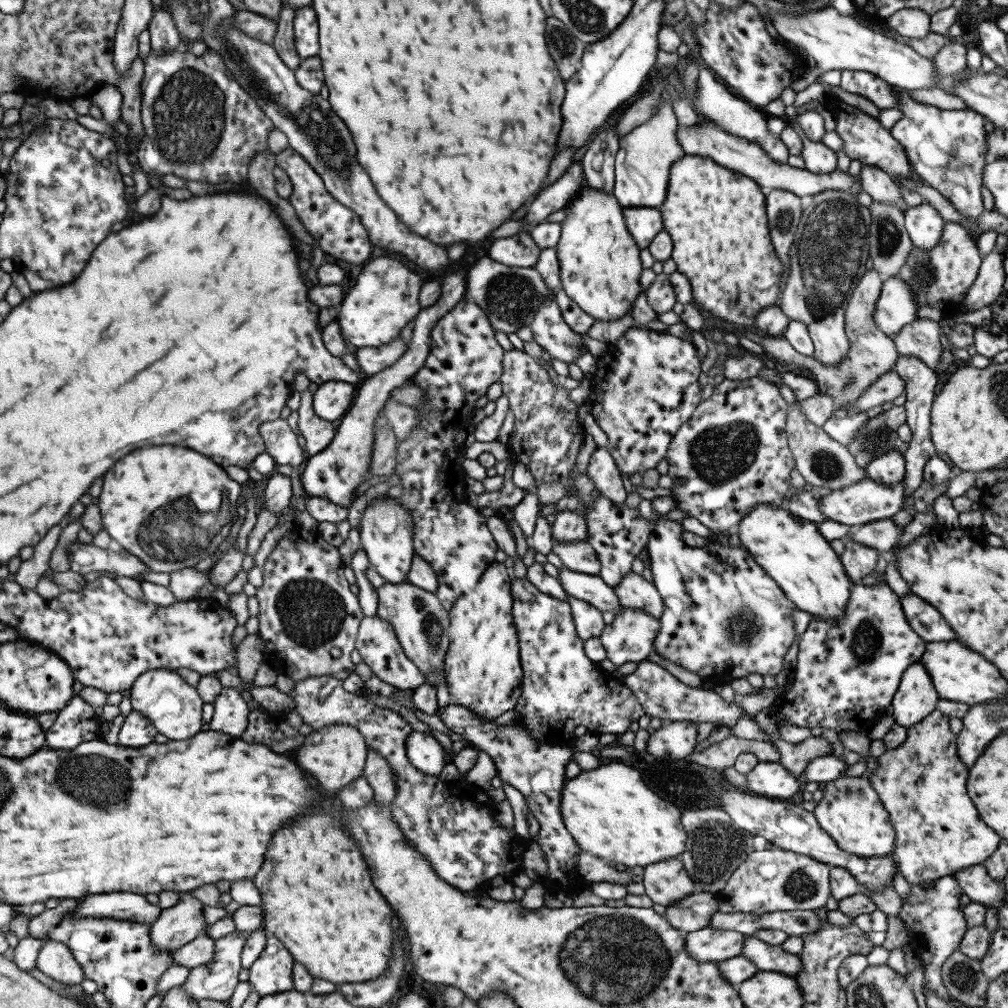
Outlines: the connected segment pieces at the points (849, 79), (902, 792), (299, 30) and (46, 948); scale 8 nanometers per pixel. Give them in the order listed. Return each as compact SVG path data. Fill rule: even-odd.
M844 70L839 86L846 92L870 99L880 109L897 108L899 105L894 86L869 72Z
M934 710L920 723L907 730L907 738L900 747L888 749L878 759L874 774L867 775L873 789L881 797L895 830L895 858L902 876L910 883L927 888L931 882L956 874L970 865L982 865L997 848L1000 836L986 825L967 793L968 768L960 762L956 752L957 735L950 727L950 717Z
M310 5L295 10L293 35L300 58L313 57L319 53L319 24L315 10Z
M55 940L45 941L37 956L36 969L62 984L81 984L85 979L72 951Z

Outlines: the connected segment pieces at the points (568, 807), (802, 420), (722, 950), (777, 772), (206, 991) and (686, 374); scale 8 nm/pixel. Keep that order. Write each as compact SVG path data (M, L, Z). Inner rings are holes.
M604 763L595 770L582 770L582 773L568 779L561 791L562 822L582 851L606 861L613 860L623 868L646 867L679 856L685 851L688 838L680 822L680 810L668 800L656 796L642 782L640 774L638 770L623 763Z
M798 401L787 406L785 431L795 460L795 468L805 478L805 482L812 487L818 486L818 488L836 491L838 488L852 486L864 480L864 477L868 477L866 470L857 465L847 447L834 440L822 427L812 424L799 406L801 404Z
M710 926L684 934L686 950L698 962L722 962L742 954L747 935Z
M759 762L747 776L747 792L771 800L787 800L799 791L798 777L779 762Z
M235 930L224 937L215 940L215 949L212 963L202 964L198 968L190 969L190 975L181 987L198 1000L217 1000L229 1002L234 988L239 982L239 971L241 970L241 954L249 937L248 931Z
M631 327L614 344L614 353L606 352L598 358L596 376L600 377L598 389L589 394L587 403L600 430L608 437L607 451L614 458L621 476L644 473L667 455L669 444L676 431L686 422L702 400L698 383L701 360L690 342L676 338L668 332L645 327Z

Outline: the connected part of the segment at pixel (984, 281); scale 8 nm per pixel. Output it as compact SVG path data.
M991 252L983 256L977 280L968 289L967 297L962 301L961 309L957 314L991 306L1004 293L1006 277L1003 259L999 252Z

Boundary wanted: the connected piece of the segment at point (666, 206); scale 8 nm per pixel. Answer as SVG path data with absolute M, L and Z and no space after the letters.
M684 155L670 167L666 198L661 207L663 230L674 240L671 258L692 286L693 300L716 318L752 328L759 312L779 303L783 262L778 260L768 226L765 194L759 184L737 170L716 164L714 159Z

